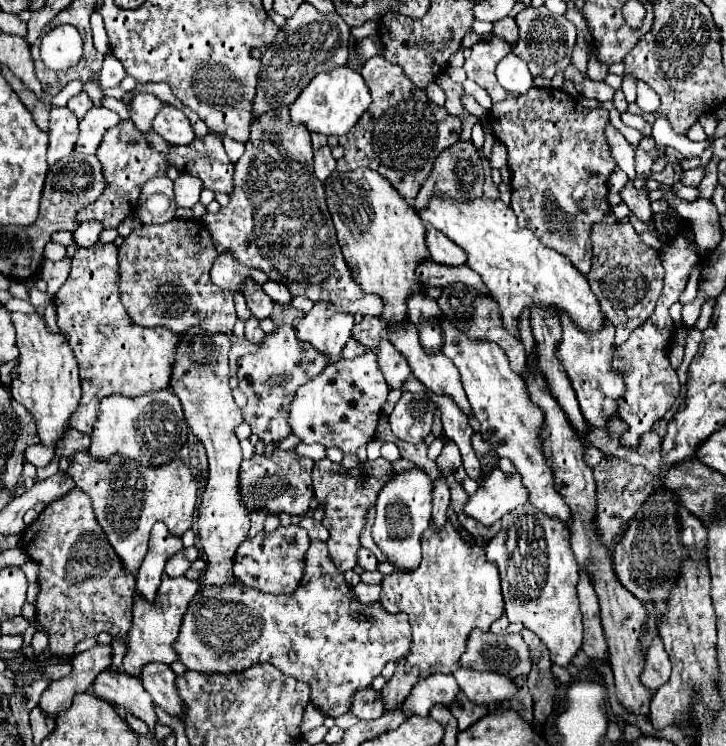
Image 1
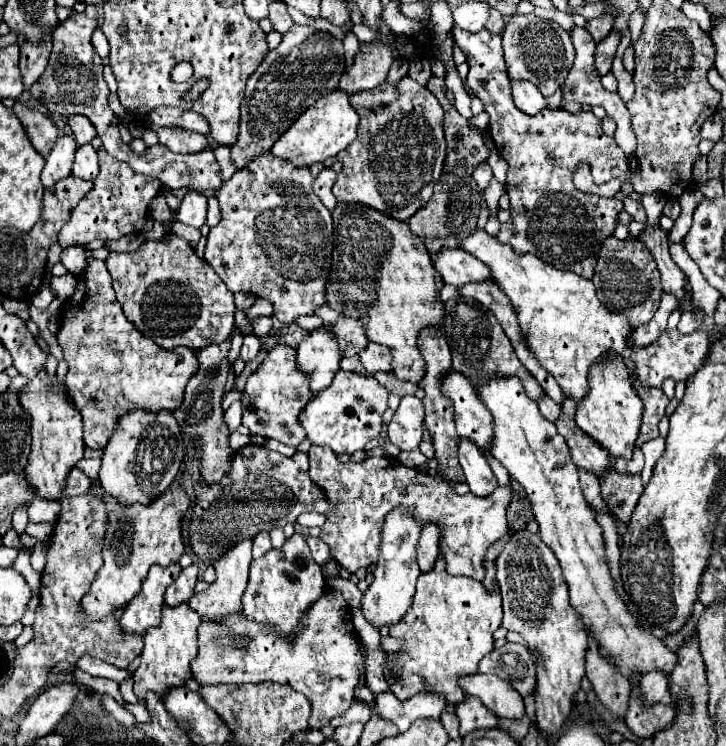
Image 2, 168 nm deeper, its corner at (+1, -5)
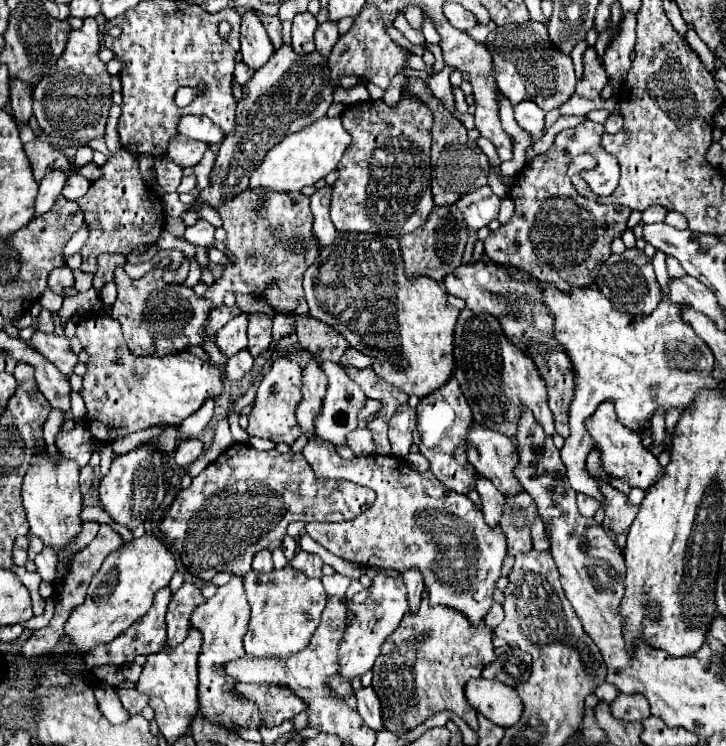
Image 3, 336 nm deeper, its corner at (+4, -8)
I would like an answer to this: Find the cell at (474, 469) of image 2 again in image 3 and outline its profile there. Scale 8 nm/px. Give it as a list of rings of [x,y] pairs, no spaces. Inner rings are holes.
[[[476,474],[474,476],[474,484],[476,484],[476,492],[480,494],[482,500],[482,512],[484,512],[484,520],[488,526],[496,526],[500,522],[500,514],[502,514],[502,504],[504,504],[504,494],[484,476]]]

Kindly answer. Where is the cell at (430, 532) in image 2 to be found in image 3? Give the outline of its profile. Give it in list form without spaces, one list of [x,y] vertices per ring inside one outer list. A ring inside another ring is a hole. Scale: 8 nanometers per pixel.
[[[410,568],[404,574],[404,582],[408,588],[408,602],[410,602],[410,610],[416,610],[420,606],[420,596],[424,590],[424,578],[422,572],[418,568]]]

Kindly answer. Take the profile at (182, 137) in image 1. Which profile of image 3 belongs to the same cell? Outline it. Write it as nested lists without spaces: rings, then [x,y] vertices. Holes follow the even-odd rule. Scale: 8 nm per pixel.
[[[176,134],[176,136],[170,140],[166,154],[168,154],[178,166],[186,168],[186,166],[198,164],[198,162],[202,160],[202,154],[206,152],[206,148],[208,148],[208,144],[204,144],[204,142],[200,142],[200,140],[188,140],[188,138]]]

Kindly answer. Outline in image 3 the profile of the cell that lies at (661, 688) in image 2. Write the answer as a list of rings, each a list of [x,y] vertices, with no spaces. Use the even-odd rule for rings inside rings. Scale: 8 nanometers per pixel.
[[[620,694],[612,702],[612,716],[620,720],[630,720],[630,722],[644,720],[650,716],[648,700],[644,700],[644,696],[640,694]]]

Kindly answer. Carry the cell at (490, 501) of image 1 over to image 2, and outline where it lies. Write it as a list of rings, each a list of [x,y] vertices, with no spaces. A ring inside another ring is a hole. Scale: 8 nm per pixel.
[[[311,445],[309,449],[309,477],[327,493],[333,503],[337,503],[335,511],[327,515],[327,521],[321,527],[321,539],[329,545],[331,557],[349,573],[355,573],[359,567],[369,567],[377,561],[379,531],[383,529],[385,515],[399,505],[411,509],[411,515],[421,527],[427,523],[439,525],[439,555],[443,555],[447,573],[451,575],[483,581],[487,549],[509,533],[505,511],[511,503],[511,491],[507,487],[499,487],[489,497],[475,497],[473,493],[457,495],[449,481],[413,467],[405,467],[395,457],[383,455],[367,457],[361,463],[341,463],[331,449],[317,445]]]

